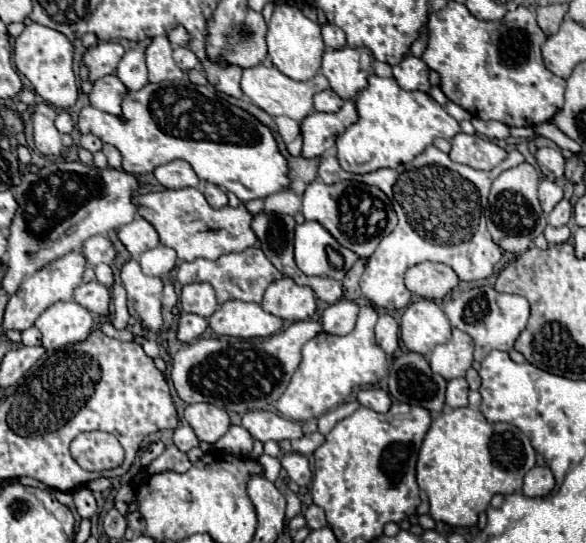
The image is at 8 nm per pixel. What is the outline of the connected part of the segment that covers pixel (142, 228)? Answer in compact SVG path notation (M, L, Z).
M135 217L131 223L123 225L119 231L119 241L127 247L127 251L137 257L147 249L153 249L159 245L157 231L153 229L151 223L147 223L143 217Z

